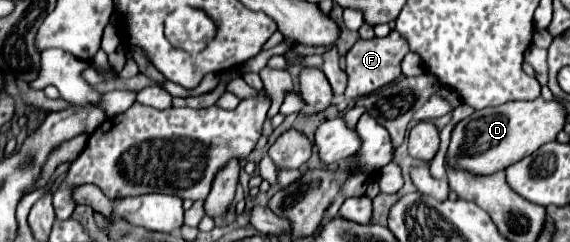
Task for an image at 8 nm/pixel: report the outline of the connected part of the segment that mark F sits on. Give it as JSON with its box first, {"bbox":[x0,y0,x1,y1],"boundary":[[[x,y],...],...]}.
{"bbox":[344,30,410,100],"boundary":[[[392,30],[384,38],[372,38],[372,40],[358,40],[346,54],[346,76],[348,84],[344,90],[346,100],[354,100],[360,96],[366,96],[390,82],[394,82],[398,76],[402,75],[401,62],[404,56],[410,51],[405,38]]]}

